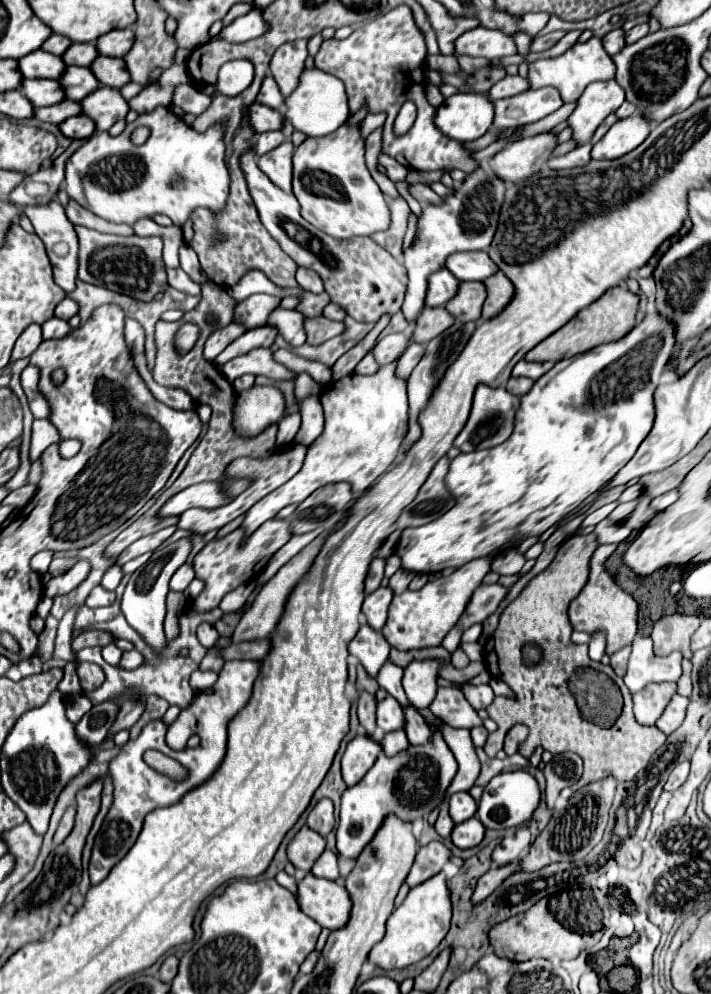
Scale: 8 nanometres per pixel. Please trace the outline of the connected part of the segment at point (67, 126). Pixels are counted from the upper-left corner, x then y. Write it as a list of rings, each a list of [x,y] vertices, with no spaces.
[[[77,115],[73,119],[67,119],[65,123],[59,125],[63,135],[73,139],[73,141],[79,141],[79,139],[89,139],[97,133],[97,127],[93,123],[93,119],[89,119],[87,115]]]

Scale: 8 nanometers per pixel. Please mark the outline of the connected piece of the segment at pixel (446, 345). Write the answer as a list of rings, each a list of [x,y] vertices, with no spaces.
[[[455,321],[447,331],[443,331],[441,335],[437,335],[435,339],[431,339],[427,343],[427,351],[423,355],[423,359],[417,363],[417,367],[413,369],[413,373],[409,375],[407,379],[407,393],[409,393],[409,431],[405,435],[405,441],[403,441],[403,447],[401,447],[401,453],[397,457],[397,461],[409,451],[409,447],[421,437],[421,427],[419,427],[419,413],[427,407],[429,399],[431,399],[431,393],[437,389],[437,385],[441,383],[445,371],[455,363],[455,359],[461,355],[461,351],[465,349],[469,337],[473,335],[475,331],[475,323],[461,323],[461,321]]]

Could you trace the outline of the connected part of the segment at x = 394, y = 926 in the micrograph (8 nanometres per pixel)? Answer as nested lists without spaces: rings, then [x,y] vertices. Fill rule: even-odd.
[[[445,873],[433,875],[433,879],[427,879],[425,883],[413,887],[401,907],[391,913],[387,919],[387,933],[385,937],[371,949],[369,959],[379,965],[381,969],[403,969],[411,963],[421,961],[427,957],[447,935],[453,915],[453,903],[451,903],[451,891],[447,885]]]

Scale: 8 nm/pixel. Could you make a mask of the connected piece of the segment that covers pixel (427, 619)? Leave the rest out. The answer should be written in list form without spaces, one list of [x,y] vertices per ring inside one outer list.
[[[511,539],[509,545],[495,549],[493,553],[489,553],[485,557],[477,557],[477,559],[465,563],[463,567],[459,567],[457,571],[453,571],[447,577],[439,577],[435,581],[429,581],[419,591],[403,591],[401,595],[395,595],[395,599],[389,607],[387,623],[383,627],[383,635],[389,641],[389,645],[399,651],[411,651],[411,649],[439,645],[443,641],[443,637],[449,633],[449,629],[459,621],[461,613],[465,611],[467,603],[471,601],[473,591],[481,585],[483,577],[491,571],[493,557],[497,557],[497,553],[501,553],[503,549],[517,547],[521,541],[523,539],[519,539],[519,541]]]

